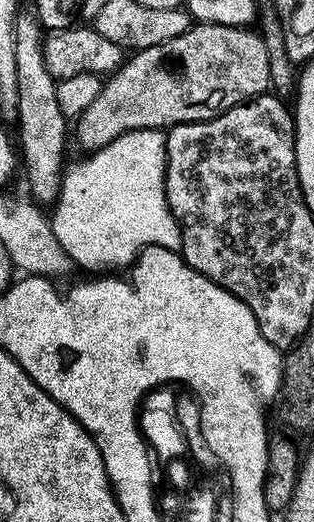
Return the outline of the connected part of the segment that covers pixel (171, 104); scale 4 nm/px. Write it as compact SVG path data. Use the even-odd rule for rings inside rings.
M202 23L183 33L183 37L167 41L167 45L155 45L151 49L136 52L121 70L113 72L108 82L102 86L99 97L95 97L95 105L91 105L91 109L87 109L87 113L83 113L81 118L76 120L78 145L85 153L102 151L119 137L136 131L168 132L179 125L206 123L231 109L252 103L270 90L269 82L273 79L269 47L255 32L256 30L243 27Z

